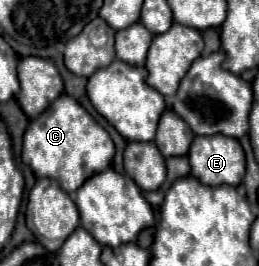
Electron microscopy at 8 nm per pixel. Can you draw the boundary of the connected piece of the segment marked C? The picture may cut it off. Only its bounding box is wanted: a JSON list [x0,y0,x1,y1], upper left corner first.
[22,94,114,192]

